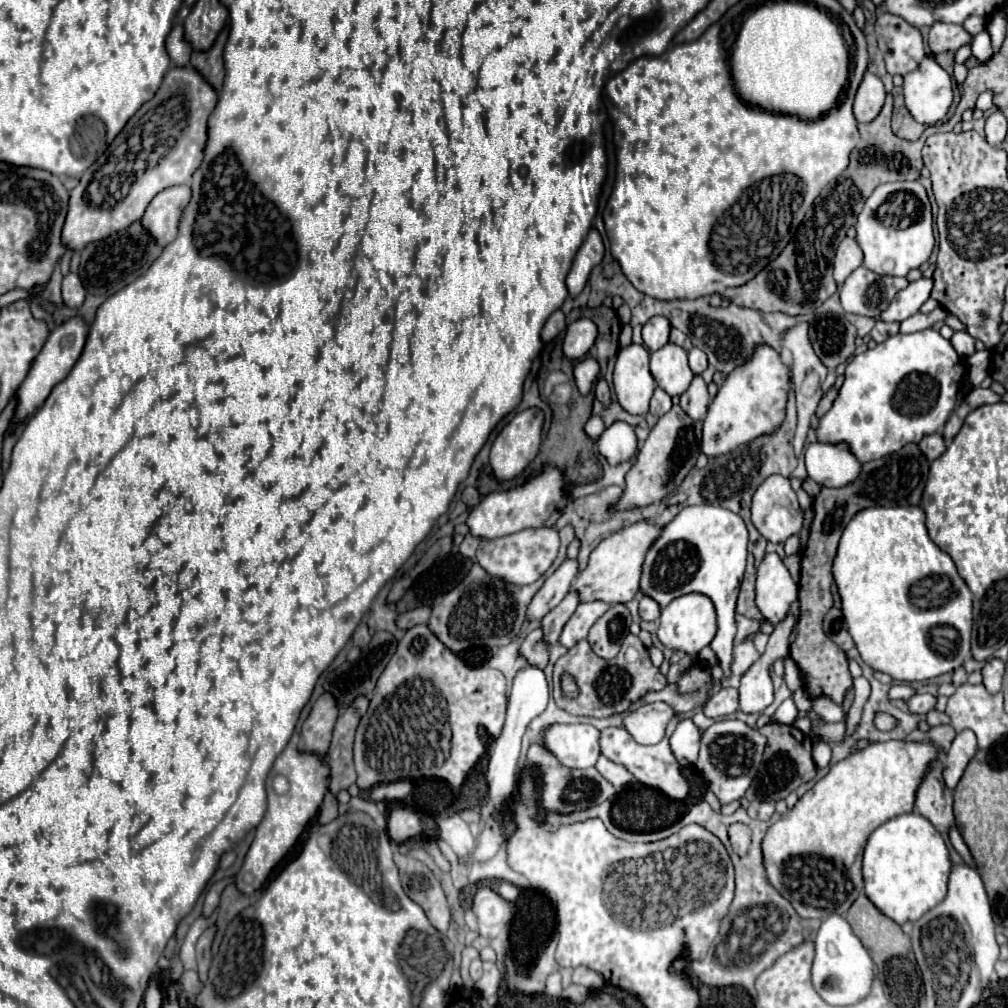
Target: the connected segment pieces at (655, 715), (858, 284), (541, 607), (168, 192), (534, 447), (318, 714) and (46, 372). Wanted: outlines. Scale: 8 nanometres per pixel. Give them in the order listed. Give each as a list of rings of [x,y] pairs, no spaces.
[[[648,703],[632,713],[624,715],[624,729],[640,745],[656,745],[666,731],[666,723],[674,715],[674,709],[666,703]]]
[[[862,265],[842,285],[842,307],[844,307],[846,313],[878,319],[880,313],[890,307],[890,303],[896,297],[896,293],[906,289],[906,287],[908,287],[906,277],[882,277],[882,275],[876,275],[876,273],[872,273],[870,269],[866,269]]]
[[[566,559],[542,585],[542,589],[536,593],[528,607],[528,619],[542,619],[550,609],[554,609],[570,591],[572,581],[578,575],[578,561]]]
[[[174,185],[160,191],[148,205],[142,221],[152,229],[152,237],[160,241],[160,245],[168,245],[176,239],[180,217],[184,207],[192,197],[190,185]]]
[[[530,407],[526,411],[520,411],[514,415],[514,419],[498,433],[498,437],[492,443],[490,451],[490,467],[494,477],[498,479],[514,479],[520,475],[528,463],[536,457],[540,449],[540,439],[542,439],[542,427],[544,427],[544,413],[538,407]]]
[[[322,693],[304,721],[304,749],[312,753],[326,753],[332,729],[338,719],[338,703],[332,693]]]
[[[80,315],[70,317],[68,321],[64,321],[62,325],[58,325],[48,335],[48,341],[44,343],[40,355],[34,359],[34,365],[32,365],[28,377],[22,381],[22,385],[20,385],[18,393],[16,393],[18,395],[18,407],[16,407],[14,421],[24,421],[28,415],[32,415],[46,401],[46,397],[50,395],[52,387],[56,383],[60,383],[70,373],[72,365],[78,361],[78,357],[80,357],[80,353],[84,349],[86,337],[88,337],[88,323]]]

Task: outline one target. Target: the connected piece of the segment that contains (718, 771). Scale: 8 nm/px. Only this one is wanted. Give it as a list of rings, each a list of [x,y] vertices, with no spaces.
[[[738,719],[716,721],[704,731],[702,743],[700,743],[700,759],[696,767],[698,771],[702,771],[704,781],[708,783],[708,789],[718,797],[722,805],[744,797],[746,789],[756,777],[758,765],[762,761],[764,745],[766,745],[764,735],[760,735],[756,729],[748,727],[746,723]]]

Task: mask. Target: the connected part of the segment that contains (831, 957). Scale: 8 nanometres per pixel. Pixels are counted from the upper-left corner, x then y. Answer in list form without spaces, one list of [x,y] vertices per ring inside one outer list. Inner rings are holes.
[[[828,917],[822,921],[814,945],[816,957],[812,965],[812,985],[826,1003],[848,1007],[868,997],[874,983],[874,961],[844,917]]]

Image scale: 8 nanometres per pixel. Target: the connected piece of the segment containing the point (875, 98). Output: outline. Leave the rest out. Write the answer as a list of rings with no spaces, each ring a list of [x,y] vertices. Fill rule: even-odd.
[[[866,71],[864,79],[858,87],[856,99],[854,99],[854,117],[856,117],[856,121],[858,123],[872,121],[880,113],[885,98],[886,91],[882,79],[878,75]]]

